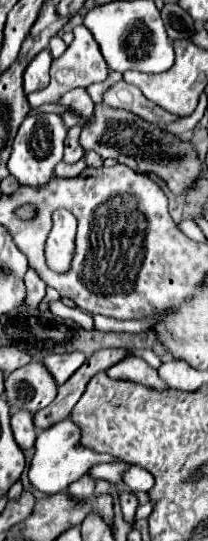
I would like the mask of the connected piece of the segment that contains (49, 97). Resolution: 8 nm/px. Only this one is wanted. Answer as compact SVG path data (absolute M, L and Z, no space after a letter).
M76 26L74 28L74 40L72 44L66 48L66 52L56 58L52 62L52 70L50 70L50 86L46 90L40 90L40 92L34 92L34 94L28 94L28 104L30 108L38 108L42 104L48 104L48 102L56 102L58 98L62 98L62 94L66 94L68 90L72 88L86 88L94 82L104 82L108 76L108 66L104 62L104 56L100 54L100 48L98 44L94 44L94 36L90 36L90 30L86 30L86 26Z

